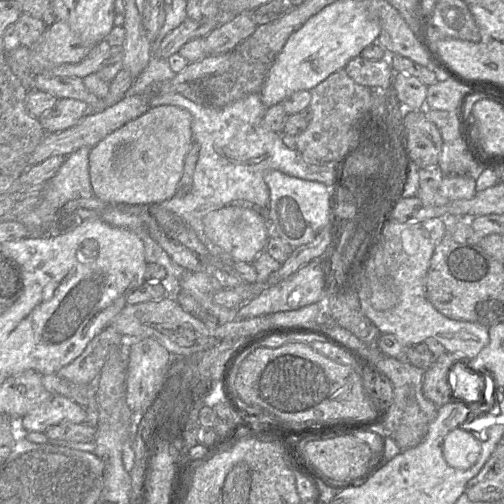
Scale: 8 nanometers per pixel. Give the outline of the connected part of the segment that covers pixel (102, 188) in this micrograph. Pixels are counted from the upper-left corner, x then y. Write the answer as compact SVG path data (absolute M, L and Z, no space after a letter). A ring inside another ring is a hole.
M176 106L152 107L92 147L89 170L93 192L109 205L152 205L171 199L178 191L184 161L192 144L192 115Z

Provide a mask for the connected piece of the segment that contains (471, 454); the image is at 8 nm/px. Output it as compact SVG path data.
M453 429L443 441L443 454L446 464L452 468L466 470L479 458L481 445L469 431Z

